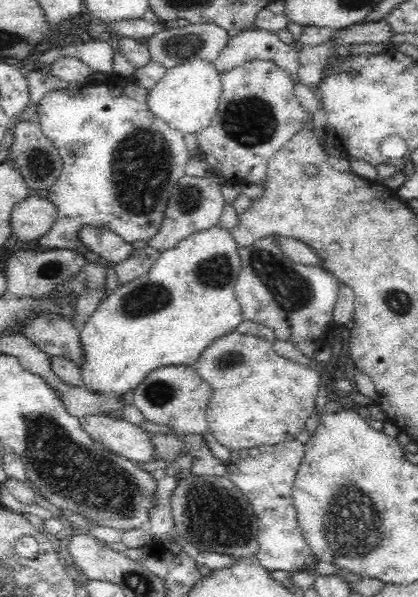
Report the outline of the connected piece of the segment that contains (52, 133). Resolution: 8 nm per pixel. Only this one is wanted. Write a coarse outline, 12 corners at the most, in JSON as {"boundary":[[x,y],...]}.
{"boundary":[[111,74],[38,104],[63,159],[42,249],[149,241],[191,153]]}

